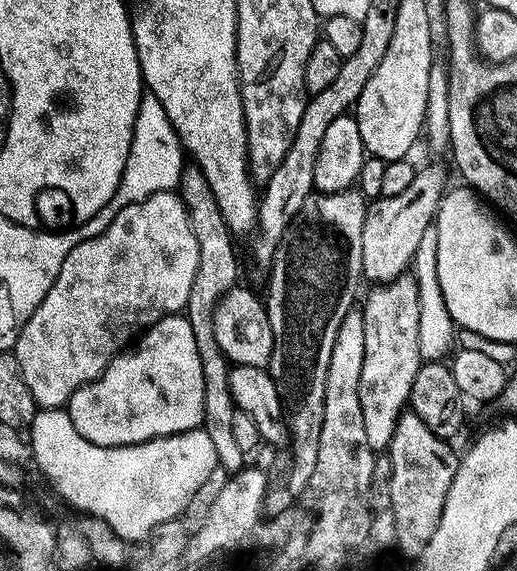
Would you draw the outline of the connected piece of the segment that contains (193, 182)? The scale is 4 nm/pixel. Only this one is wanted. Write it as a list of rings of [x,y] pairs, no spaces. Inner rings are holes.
[[[197,166],[187,167],[182,174],[180,195],[192,226],[192,234],[200,246],[200,270],[196,270],[196,282],[192,282],[192,298],[188,298],[185,315],[196,334],[196,346],[200,350],[200,362],[204,366],[204,431],[212,438],[212,446],[216,446],[218,464],[230,474],[237,474],[247,467],[248,456],[240,450],[236,442],[236,414],[238,408],[233,402],[230,389],[230,373],[232,365],[227,360],[224,350],[220,350],[220,342],[216,342],[214,314],[225,296],[239,287],[238,258],[234,254],[232,233],[220,214],[220,206],[216,206],[216,198],[208,186],[208,178]]]

